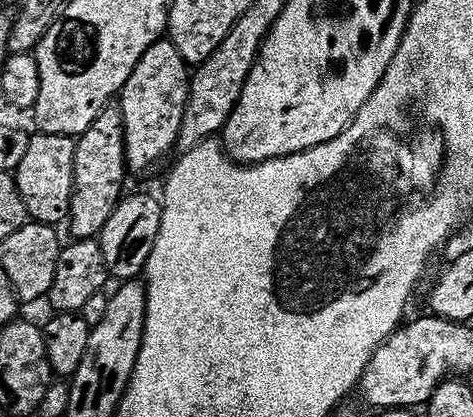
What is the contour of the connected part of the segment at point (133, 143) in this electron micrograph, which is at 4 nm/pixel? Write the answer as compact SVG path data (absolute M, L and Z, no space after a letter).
M160 39L142 56L119 94L119 109L124 125L124 153L134 171L142 172L152 167L169 154L176 140L178 142L184 107L192 91L188 66L187 59L170 39Z

